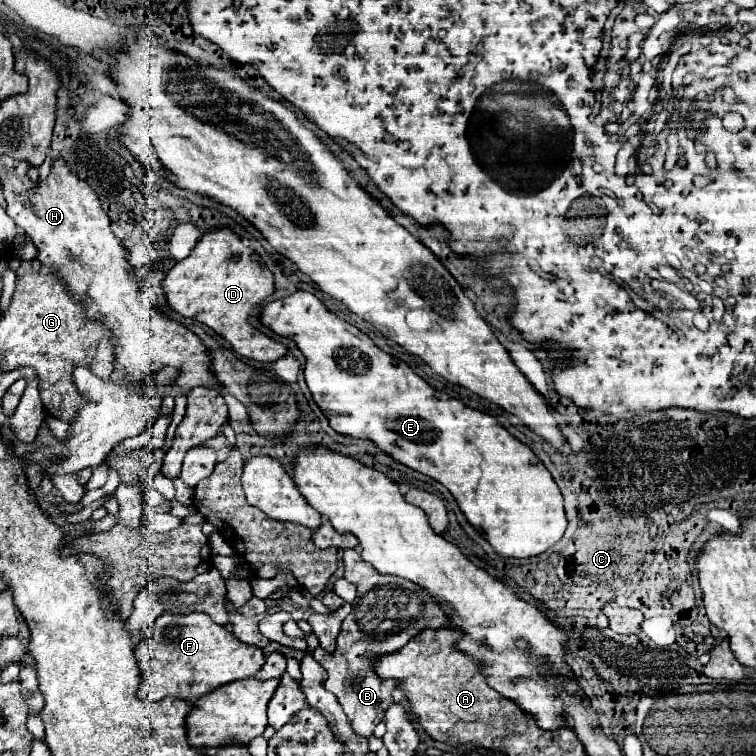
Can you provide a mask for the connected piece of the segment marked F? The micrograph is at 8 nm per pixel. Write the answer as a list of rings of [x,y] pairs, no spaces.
[[[164,612],[150,630],[142,632],[142,640],[136,646],[136,662],[142,674],[138,690],[142,700],[158,702],[174,696],[196,702],[218,686],[254,676],[264,664],[264,652],[258,650],[258,646],[240,642],[224,626],[212,622],[206,612]]]

